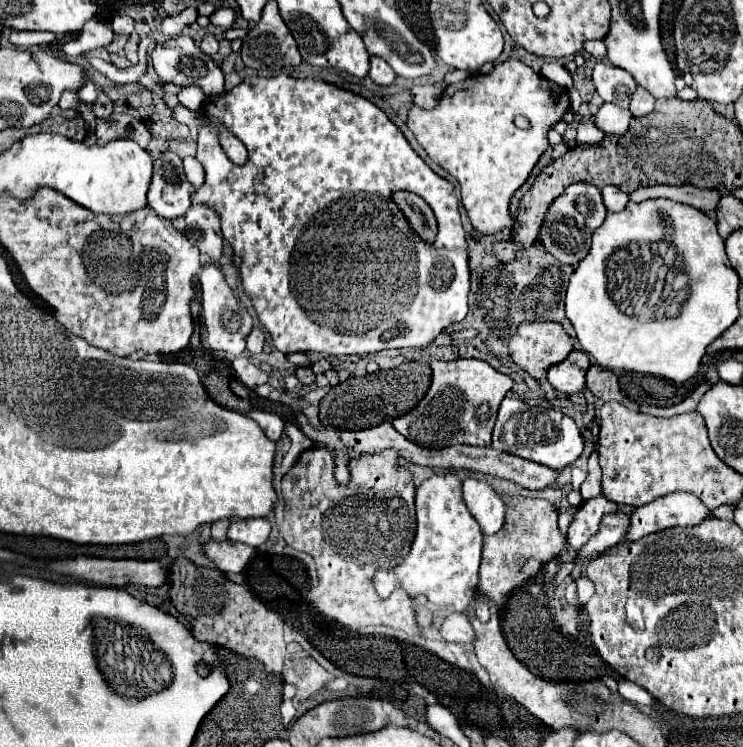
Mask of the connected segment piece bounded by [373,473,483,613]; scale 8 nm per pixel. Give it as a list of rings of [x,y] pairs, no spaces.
[[[435,473],[433,477],[425,479],[417,487],[415,495],[415,511],[417,511],[417,531],[411,543],[409,555],[395,567],[377,569],[373,575],[373,587],[379,597],[387,599],[395,589],[405,589],[407,595],[425,595],[437,607],[451,607],[453,611],[461,613],[467,609],[469,599],[477,591],[477,573],[481,563],[481,549],[483,549],[483,533],[475,521],[475,517],[465,507],[461,499],[461,479],[457,473]]]

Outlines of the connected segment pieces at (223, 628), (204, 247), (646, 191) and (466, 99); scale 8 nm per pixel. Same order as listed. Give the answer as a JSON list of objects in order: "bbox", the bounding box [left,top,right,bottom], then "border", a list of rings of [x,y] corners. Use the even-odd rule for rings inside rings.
[{"bbox":[169,557,287,675],"border":[[[183,557],[171,565],[169,581],[171,601],[175,609],[185,615],[193,625],[191,629],[195,639],[217,643],[245,657],[255,657],[265,665],[265,671],[269,675],[281,675],[287,657],[281,631],[283,619],[275,611],[267,609],[261,601],[257,601],[247,587],[229,581],[219,571],[195,567]]]},{"bbox":[185,205,223,263],"border":[[[193,205],[185,215],[187,227],[185,235],[193,245],[213,263],[217,263],[223,255],[223,235],[221,221],[215,209],[207,205]]]},{"bbox":[629,185,721,211],"border":[[[655,185],[655,187],[641,187],[629,193],[629,199],[635,203],[641,203],[647,199],[665,197],[671,201],[687,203],[701,211],[715,211],[721,195],[715,189],[697,189],[693,185]]]},{"bbox":[407,59,569,233],"border":[[[507,59],[503,63],[497,63],[495,69],[487,75],[471,75],[461,83],[449,85],[441,97],[441,103],[425,111],[417,105],[411,107],[407,125],[413,131],[419,145],[427,151],[427,155],[441,165],[449,175],[453,175],[459,181],[459,187],[463,189],[461,201],[467,209],[467,215],[475,229],[481,233],[495,233],[503,227],[511,227],[513,219],[509,215],[509,199],[511,195],[525,183],[527,175],[539,161],[541,153],[547,149],[547,131],[561,121],[565,111],[569,109],[569,95],[563,87],[547,81],[539,73],[535,73],[529,65]],[[523,115],[529,119],[529,129],[515,127],[515,117]]]}]

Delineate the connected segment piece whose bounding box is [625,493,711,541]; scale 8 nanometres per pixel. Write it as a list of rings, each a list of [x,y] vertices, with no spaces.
[[[671,493],[631,513],[631,529],[625,541],[637,541],[669,527],[693,527],[709,517],[709,509],[691,493]]]

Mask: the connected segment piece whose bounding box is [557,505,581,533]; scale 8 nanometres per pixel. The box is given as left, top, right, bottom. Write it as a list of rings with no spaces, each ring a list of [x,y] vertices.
[[[577,505],[577,507],[569,507],[569,509],[557,509],[559,511],[559,529],[561,529],[561,533],[565,533],[567,531],[567,527],[569,527],[569,523],[571,523],[571,517],[577,513],[577,509],[579,509],[581,505]]]

